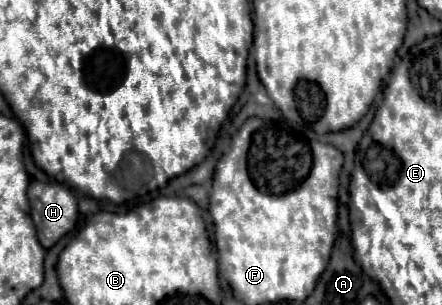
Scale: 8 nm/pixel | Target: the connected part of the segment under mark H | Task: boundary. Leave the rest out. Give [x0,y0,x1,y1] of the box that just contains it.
[28,180,77,248]

